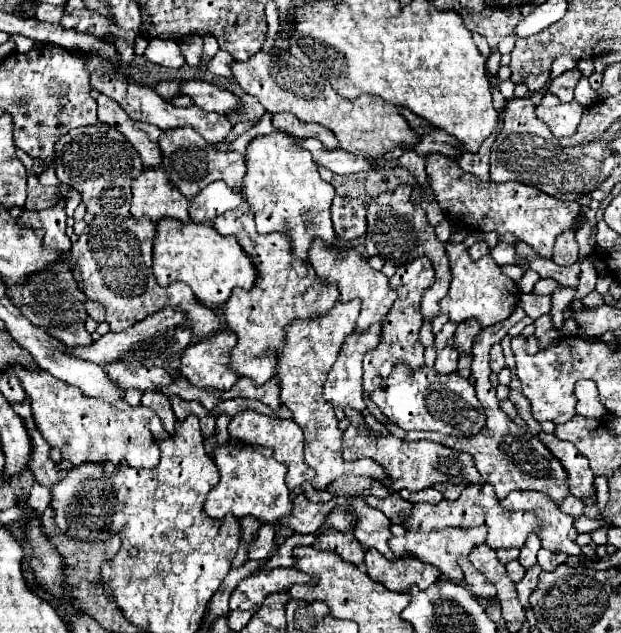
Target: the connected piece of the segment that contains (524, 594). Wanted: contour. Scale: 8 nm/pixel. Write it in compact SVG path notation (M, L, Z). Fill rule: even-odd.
M534 565L534 567L530 567L530 569L526 571L524 579L516 583L518 599L520 599L520 601L526 605L526 609L530 609L528 597L530 597L530 593L534 591L534 587L536 587L536 583L538 583L538 575L540 575L540 571L542 571L542 569L540 569L540 565Z

